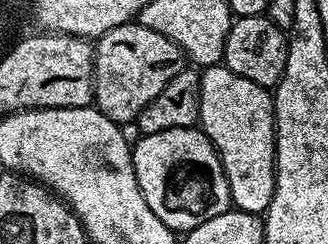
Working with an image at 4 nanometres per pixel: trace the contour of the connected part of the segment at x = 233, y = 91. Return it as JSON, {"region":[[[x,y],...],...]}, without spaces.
{"region":[[[223,63],[212,65],[200,72],[200,118],[199,127],[210,138],[220,155],[224,173],[230,186],[232,208],[242,212],[263,214],[270,206],[270,198],[274,198],[276,185],[276,115],[272,105],[273,93],[267,88],[258,86],[258,82],[250,82],[250,78],[242,78],[225,68]]]}

